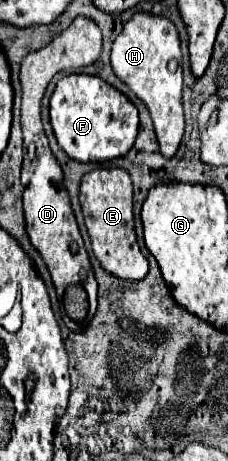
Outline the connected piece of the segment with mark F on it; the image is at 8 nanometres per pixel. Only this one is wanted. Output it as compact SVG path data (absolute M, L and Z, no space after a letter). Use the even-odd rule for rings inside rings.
M67 75L63 77L49 103L51 125L59 147L75 161L109 161L125 155L139 131L139 113L135 105L115 87L95 75Z

